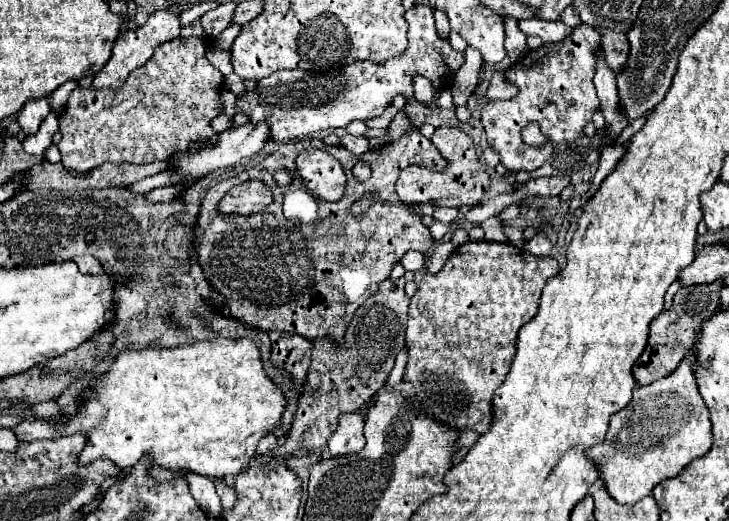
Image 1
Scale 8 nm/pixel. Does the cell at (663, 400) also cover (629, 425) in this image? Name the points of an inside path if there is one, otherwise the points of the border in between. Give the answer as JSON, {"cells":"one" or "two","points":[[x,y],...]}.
{"cells":"one","points":[[645,410]]}

